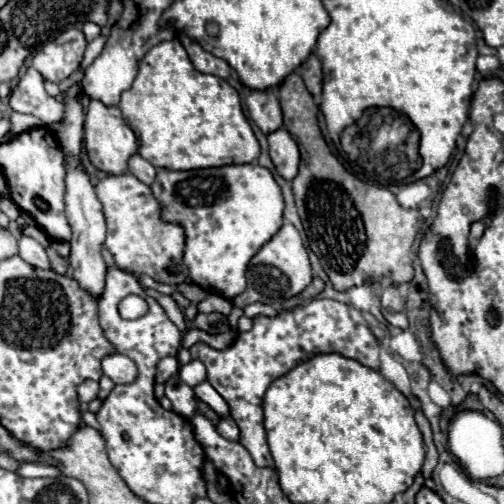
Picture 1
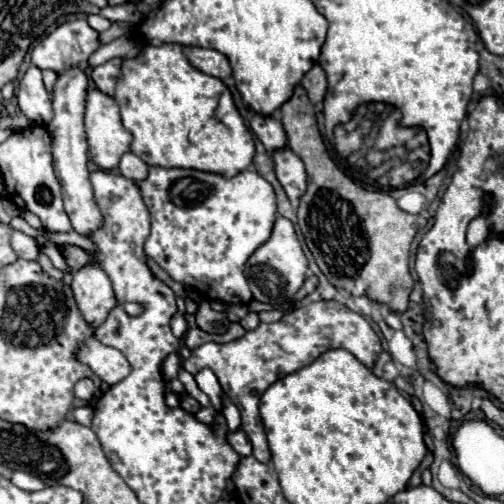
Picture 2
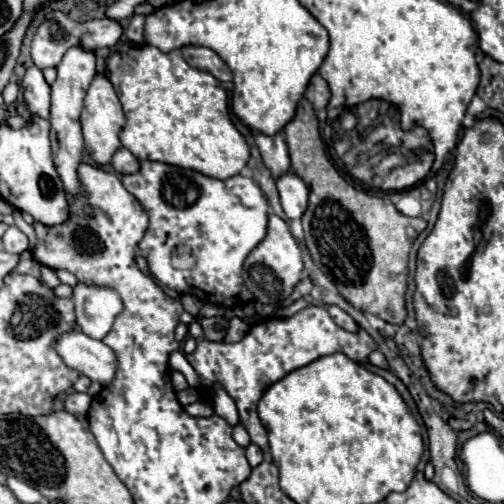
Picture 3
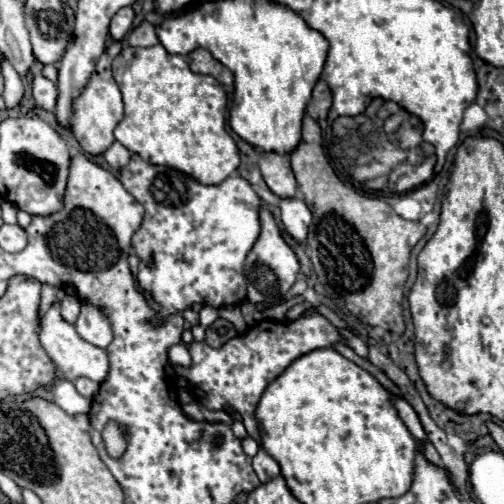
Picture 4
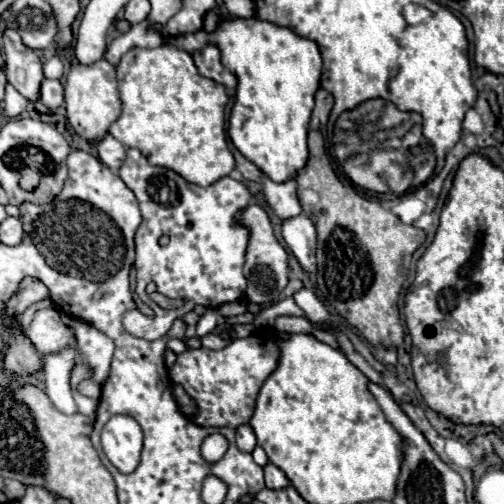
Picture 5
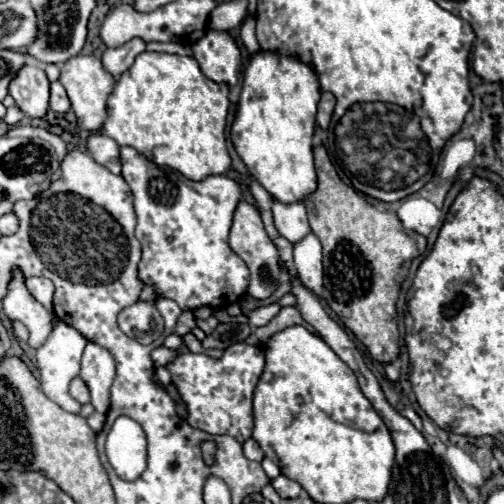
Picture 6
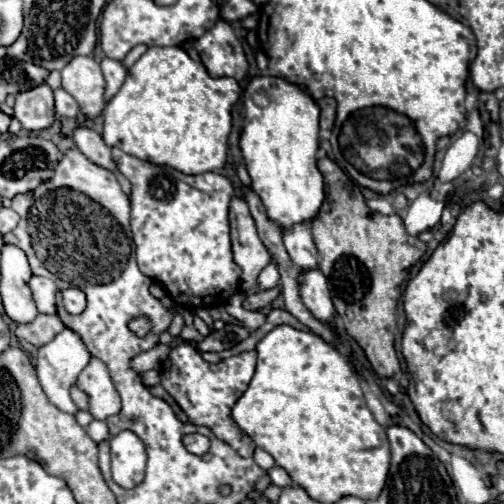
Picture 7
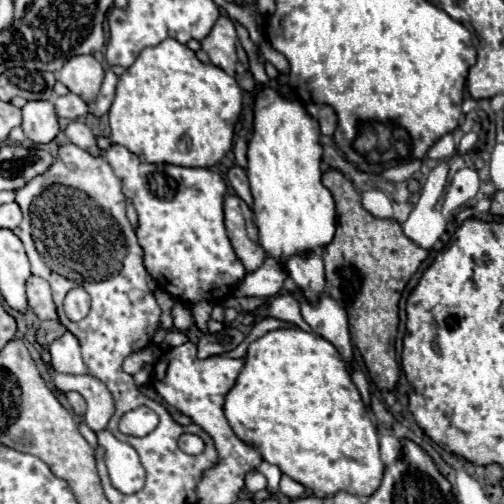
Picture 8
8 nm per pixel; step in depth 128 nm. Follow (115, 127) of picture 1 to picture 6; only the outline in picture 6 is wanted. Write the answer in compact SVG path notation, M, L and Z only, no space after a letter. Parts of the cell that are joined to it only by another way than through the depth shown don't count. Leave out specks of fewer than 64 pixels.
M92 54L90 56L74 56L62 66L60 82L70 96L72 110L76 112L80 128L100 130L106 120L106 98L114 88L114 78L102 68L102 62L98 58L94 58Z

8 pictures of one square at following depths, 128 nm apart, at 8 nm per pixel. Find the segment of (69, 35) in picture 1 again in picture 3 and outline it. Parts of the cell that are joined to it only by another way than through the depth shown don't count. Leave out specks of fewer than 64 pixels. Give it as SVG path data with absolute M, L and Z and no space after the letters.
M52 10L44 16L42 24L38 26L34 38L32 38L32 46L30 46L30 54L32 54L32 60L38 68L48 68L48 66L58 66L62 56L66 54L68 48L76 46L76 44L82 44L84 48L88 50L98 50L98 48L112 48L120 36L122 36L122 24L118 20L112 20L112 18L96 18L96 20L88 20L88 22L74 22L70 20L64 12L60 10Z

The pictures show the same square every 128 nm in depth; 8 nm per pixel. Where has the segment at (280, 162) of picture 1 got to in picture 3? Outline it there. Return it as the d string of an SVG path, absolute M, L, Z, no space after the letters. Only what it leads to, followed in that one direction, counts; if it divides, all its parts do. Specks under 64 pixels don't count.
M286 174L276 180L284 214L290 220L300 220L308 208L308 188L296 174Z

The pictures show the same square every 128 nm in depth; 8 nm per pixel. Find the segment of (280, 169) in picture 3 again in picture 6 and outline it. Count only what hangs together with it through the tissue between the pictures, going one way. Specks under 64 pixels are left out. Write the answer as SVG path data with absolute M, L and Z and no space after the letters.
M274 202L274 224L282 238L286 238L290 244L296 244L296 240L304 240L310 232L310 224L306 218L304 204L280 204Z

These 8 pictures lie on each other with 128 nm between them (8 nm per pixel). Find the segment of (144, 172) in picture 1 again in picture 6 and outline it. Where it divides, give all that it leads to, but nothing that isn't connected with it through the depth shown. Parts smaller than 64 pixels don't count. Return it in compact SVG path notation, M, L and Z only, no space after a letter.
M102 132L90 134L90 136L86 138L86 148L88 148L90 156L92 156L98 164L106 166L112 174L120 176L120 154L118 154L120 146L118 146L112 138L108 138L108 136L102 134Z

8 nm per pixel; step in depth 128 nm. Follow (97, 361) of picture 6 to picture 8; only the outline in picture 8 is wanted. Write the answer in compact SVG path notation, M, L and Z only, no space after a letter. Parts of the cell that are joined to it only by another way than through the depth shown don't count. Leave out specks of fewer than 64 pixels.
M48 348L40 350L40 356L42 356L42 362L46 366L46 370L50 372L56 388L64 390L64 392L70 392L70 390L76 390L84 396L84 400L88 402L88 410L84 414L84 422L88 424L88 428L92 432L100 432L106 428L108 420L112 418L114 414L114 400L112 400L112 394L108 392L108 388L94 376L58 376L58 372L54 372L50 366L50 356L48 356Z

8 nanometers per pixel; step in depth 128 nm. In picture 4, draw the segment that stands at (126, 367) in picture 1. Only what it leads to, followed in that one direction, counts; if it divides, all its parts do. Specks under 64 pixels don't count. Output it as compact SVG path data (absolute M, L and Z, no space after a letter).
M52 306L40 320L40 332L38 332L38 338L40 338L40 344L42 348L46 350L46 354L52 358L52 362L56 364L56 370L62 378L74 382L76 378L90 378L94 382L102 382L108 374L108 356L106 356L106 350L102 348L96 348L88 342L84 342L76 328L66 322L62 316L60 316L60 308L58 306Z

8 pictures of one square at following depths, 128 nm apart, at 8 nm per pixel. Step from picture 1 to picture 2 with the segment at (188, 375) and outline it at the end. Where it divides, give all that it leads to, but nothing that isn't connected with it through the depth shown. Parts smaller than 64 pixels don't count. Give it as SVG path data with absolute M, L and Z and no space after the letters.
M200 370L196 376L196 382L198 382L198 386L200 386L200 390L204 392L204 394L208 394L208 398L210 398L210 404L220 412L222 410L222 402L224 402L224 390L220 388L220 382L216 380L216 374L212 372L212 370Z

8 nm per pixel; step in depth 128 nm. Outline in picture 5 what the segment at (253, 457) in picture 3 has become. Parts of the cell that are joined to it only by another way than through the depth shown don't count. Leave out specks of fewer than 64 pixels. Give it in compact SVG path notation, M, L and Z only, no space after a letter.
M268 464L268 466L264 468L264 476L266 476L266 486L268 486L268 488L282 490L282 488L292 486L290 480L286 478L286 474L284 474L280 468L276 468L274 464Z

